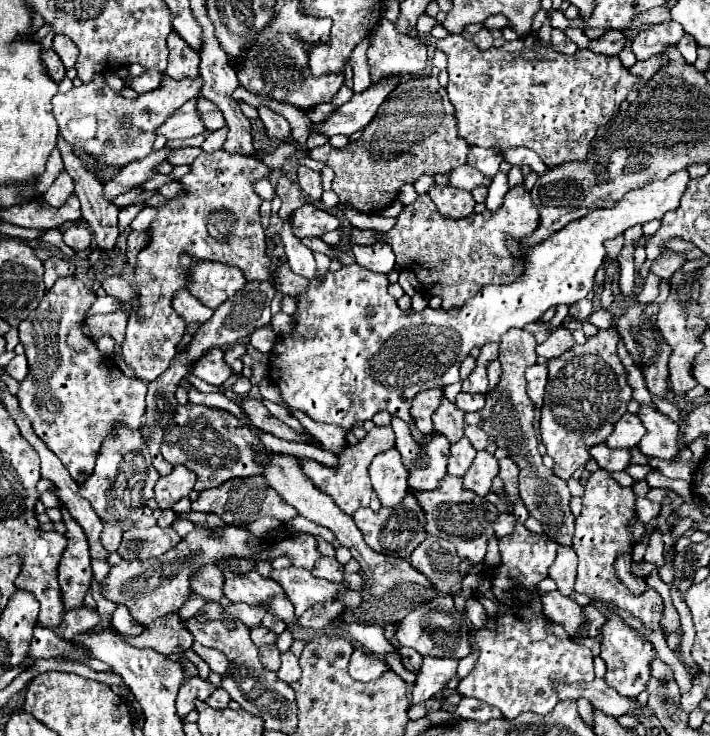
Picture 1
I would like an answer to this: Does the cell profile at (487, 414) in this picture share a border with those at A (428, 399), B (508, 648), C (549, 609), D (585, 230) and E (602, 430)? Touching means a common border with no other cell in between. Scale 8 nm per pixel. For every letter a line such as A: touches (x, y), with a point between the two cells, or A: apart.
A: apart
B: touches (551, 538)
C: apart
D: touches (509, 328)
E: touches (558, 475)

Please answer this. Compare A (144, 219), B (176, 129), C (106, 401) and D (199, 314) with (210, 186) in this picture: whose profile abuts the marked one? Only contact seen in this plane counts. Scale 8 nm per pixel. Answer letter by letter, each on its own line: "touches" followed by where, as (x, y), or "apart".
A: touches (153, 218)
B: apart
C: touches (140, 379)
D: touches (174, 309)

